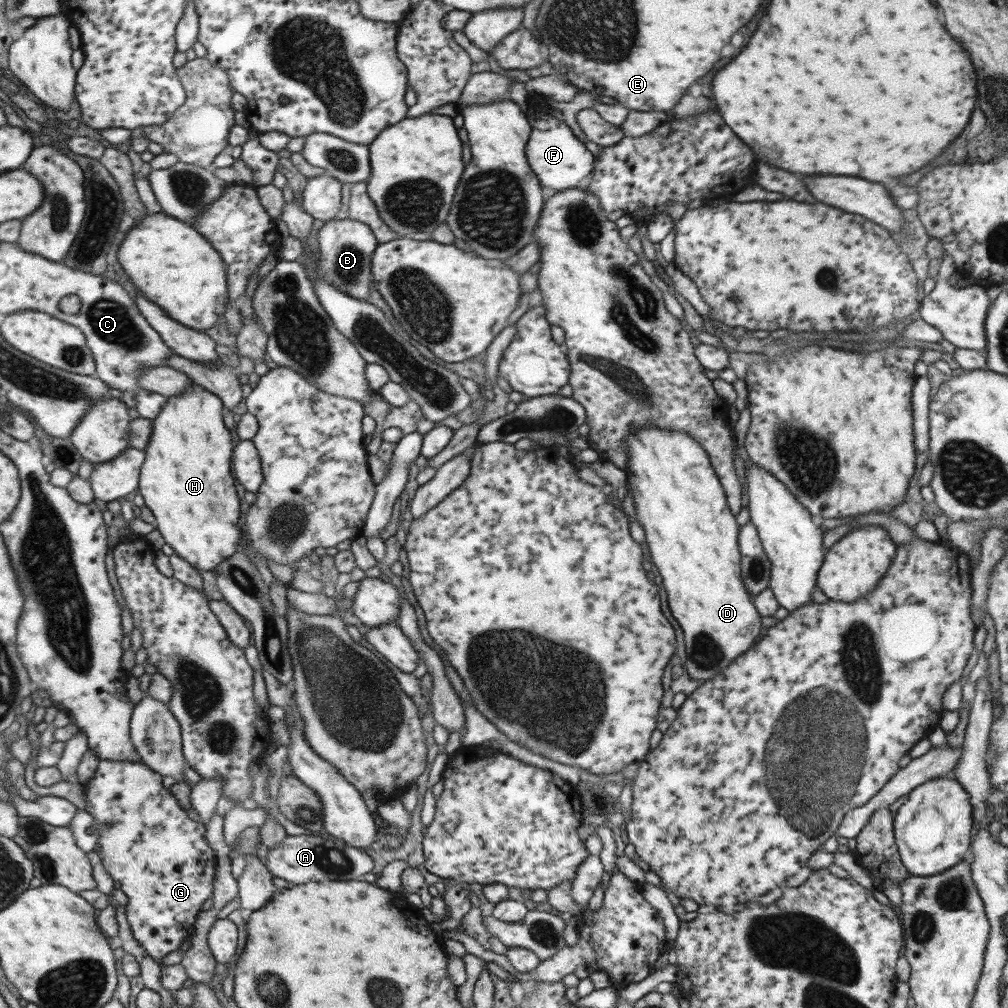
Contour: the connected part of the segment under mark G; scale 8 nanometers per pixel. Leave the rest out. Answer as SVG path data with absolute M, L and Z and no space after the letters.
M99 760L94 778L90 778L90 782L84 786L85 811L92 814L100 829L94 850L102 856L100 867L120 883L120 889L129 898L126 916L132 936L145 948L144 952L158 963L164 956L177 950L184 938L192 936L204 902L213 898L217 868L217 857L208 846L204 824L188 817L186 809L180 806L170 789L162 785L162 778L144 762Z

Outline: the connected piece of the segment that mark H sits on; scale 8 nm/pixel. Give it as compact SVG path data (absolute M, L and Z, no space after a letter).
M193 384L187 392L177 395L176 397L170 397L168 403L163 407L163 410L160 411L160 414L152 420L153 434L150 438L150 443L146 446L144 464L142 464L142 468L140 468L139 494L143 497L145 506L154 513L156 519L155 528L161 532L165 543L169 544L174 549L175 554L180 556L180 558L184 558L184 560L188 562L188 565L191 565L194 569L198 568L197 570L216 570L216 566L218 566L220 562L224 562L226 558L242 550L242 546L238 543L242 535L242 530L238 525L238 520L240 520L240 500L236 486L234 485L236 480L234 480L234 476L232 476L231 467L234 444L231 442L232 436L222 419L222 409L223 403L220 398L217 398L214 394L211 394L202 386L196 384Z

